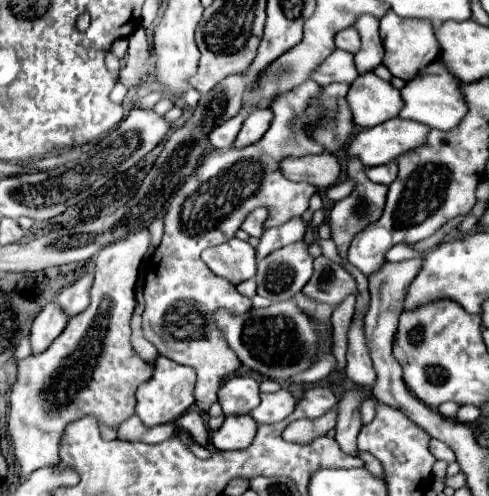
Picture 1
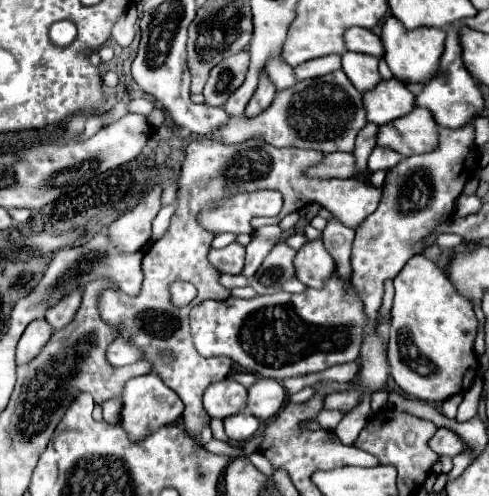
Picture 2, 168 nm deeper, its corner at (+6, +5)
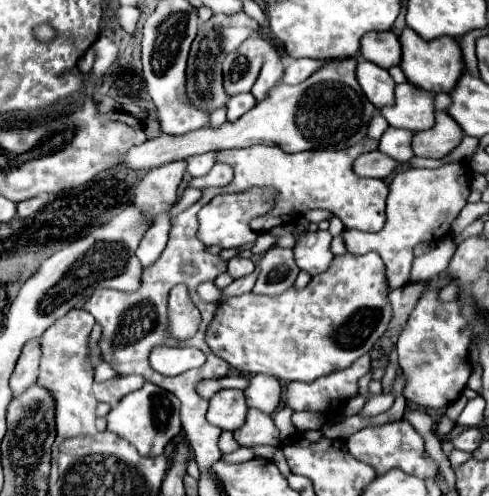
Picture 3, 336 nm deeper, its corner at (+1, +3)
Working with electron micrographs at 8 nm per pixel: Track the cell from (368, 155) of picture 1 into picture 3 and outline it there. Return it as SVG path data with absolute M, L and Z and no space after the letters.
M435 111L435 125L431 129L413 133L413 153L417 157L443 159L449 155L461 141L463 131L445 111Z

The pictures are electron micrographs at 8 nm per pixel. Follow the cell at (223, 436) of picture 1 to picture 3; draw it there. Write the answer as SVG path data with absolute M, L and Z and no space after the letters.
M249 409L243 427L233 431L235 439L243 447L253 445L279 445L279 429L275 427L271 415L261 413L259 409Z

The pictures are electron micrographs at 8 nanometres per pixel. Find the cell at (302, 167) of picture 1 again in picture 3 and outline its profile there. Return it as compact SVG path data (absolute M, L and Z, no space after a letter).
M371 151L371 153L363 153L355 159L353 171L359 177L373 177L373 179L385 179L387 175L391 175L395 169L399 167L397 161L393 161L391 157L385 157L381 151Z

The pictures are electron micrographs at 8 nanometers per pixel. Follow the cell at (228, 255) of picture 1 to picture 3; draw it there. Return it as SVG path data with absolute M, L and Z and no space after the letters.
M233 257L233 259L229 259L229 275L233 277L233 279L239 279L239 277L243 277L243 275L247 275L247 273L251 273L255 269L255 263L251 261L251 259L245 259L245 257Z

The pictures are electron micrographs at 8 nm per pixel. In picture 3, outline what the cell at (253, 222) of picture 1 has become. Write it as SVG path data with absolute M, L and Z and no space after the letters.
M255 187L255 189L243 191L243 193L225 193L225 195L213 197L199 211L199 231L197 231L197 237L205 245L219 245L221 249L253 243L257 239L257 233L251 231L249 223L251 223L251 219L269 213L273 209L273 205L275 205L275 197L277 197L277 193L271 187Z

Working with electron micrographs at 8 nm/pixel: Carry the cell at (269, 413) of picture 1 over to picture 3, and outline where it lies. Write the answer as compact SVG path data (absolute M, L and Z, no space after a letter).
M253 375L249 379L249 387L245 389L245 399L249 407L271 415L281 403L281 383L275 377Z

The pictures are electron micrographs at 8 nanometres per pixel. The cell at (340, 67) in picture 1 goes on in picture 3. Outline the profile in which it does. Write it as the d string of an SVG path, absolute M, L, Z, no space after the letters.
M291 59L285 67L283 83L287 85L297 85L305 81L311 73L319 71L325 65L325 61L315 61L315 59Z

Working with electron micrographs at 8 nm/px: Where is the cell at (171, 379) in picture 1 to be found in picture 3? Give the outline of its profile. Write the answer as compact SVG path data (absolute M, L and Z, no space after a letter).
M145 381L145 385L129 395L125 395L107 415L107 429L117 433L119 437L127 439L131 445L137 447L139 455L143 457L157 457L165 451L165 445L179 435L181 421L179 421L179 399L161 389L155 383Z

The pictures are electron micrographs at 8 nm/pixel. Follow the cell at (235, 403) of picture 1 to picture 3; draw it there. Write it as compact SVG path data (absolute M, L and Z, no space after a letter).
M223 389L215 393L209 401L207 421L227 431L235 431L245 423L247 403L241 389Z

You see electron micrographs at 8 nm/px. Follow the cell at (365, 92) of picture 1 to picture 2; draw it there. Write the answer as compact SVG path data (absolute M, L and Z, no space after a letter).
M398 79L382 81L374 91L364 93L364 107L370 123L386 125L394 119L408 115L414 105L414 95L406 89L406 85Z

